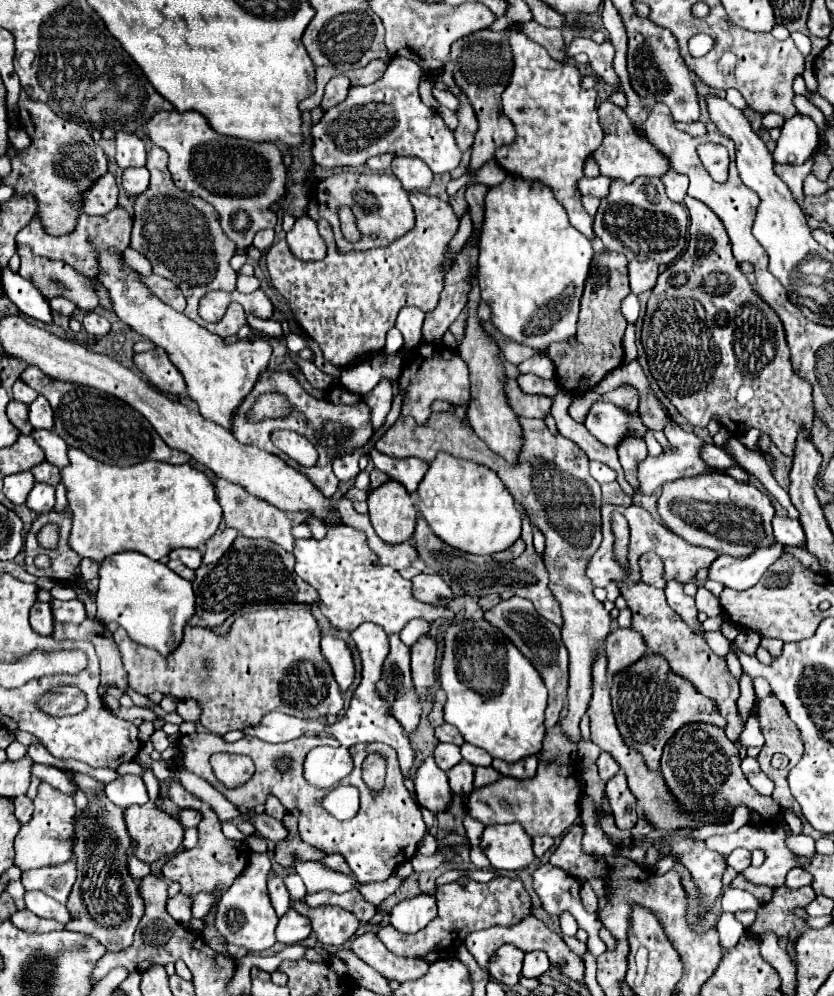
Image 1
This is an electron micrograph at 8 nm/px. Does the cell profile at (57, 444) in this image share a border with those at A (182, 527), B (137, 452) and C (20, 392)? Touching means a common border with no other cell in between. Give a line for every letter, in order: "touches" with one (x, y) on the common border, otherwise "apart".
A: touches (67, 457)
B: touches (61, 437)
C: apart

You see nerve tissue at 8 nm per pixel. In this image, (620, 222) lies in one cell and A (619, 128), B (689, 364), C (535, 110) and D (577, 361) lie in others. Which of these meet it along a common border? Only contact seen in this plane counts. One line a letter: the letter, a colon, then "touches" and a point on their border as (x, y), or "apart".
A: touches (635, 178)
B: touches (668, 265)
C: touches (593, 225)
D: touches (627, 266)

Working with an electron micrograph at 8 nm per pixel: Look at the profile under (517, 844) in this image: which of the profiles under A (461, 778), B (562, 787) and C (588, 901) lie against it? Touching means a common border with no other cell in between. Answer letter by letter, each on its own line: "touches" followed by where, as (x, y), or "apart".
A: apart
B: touches (510, 823)
C: apart

